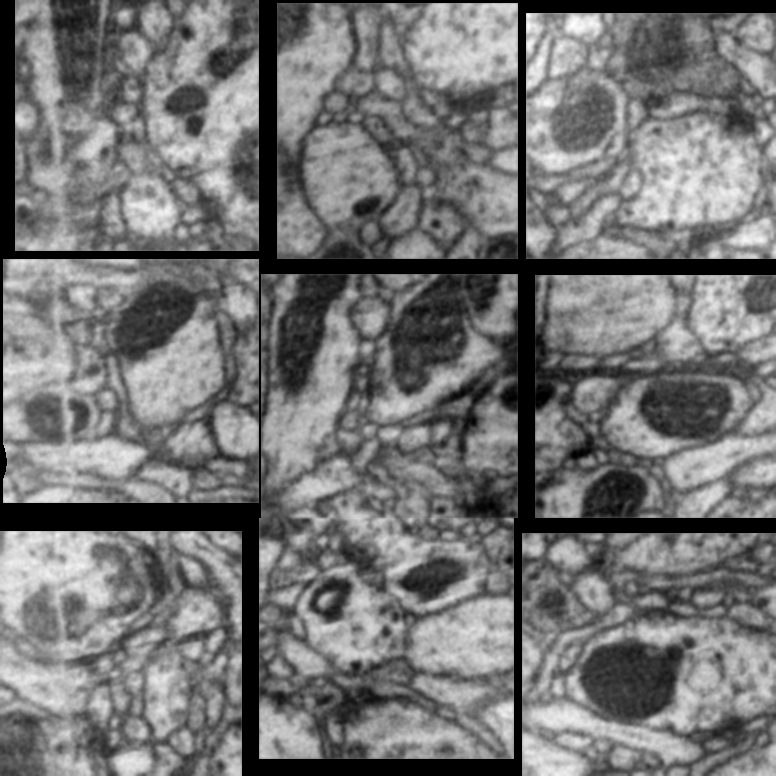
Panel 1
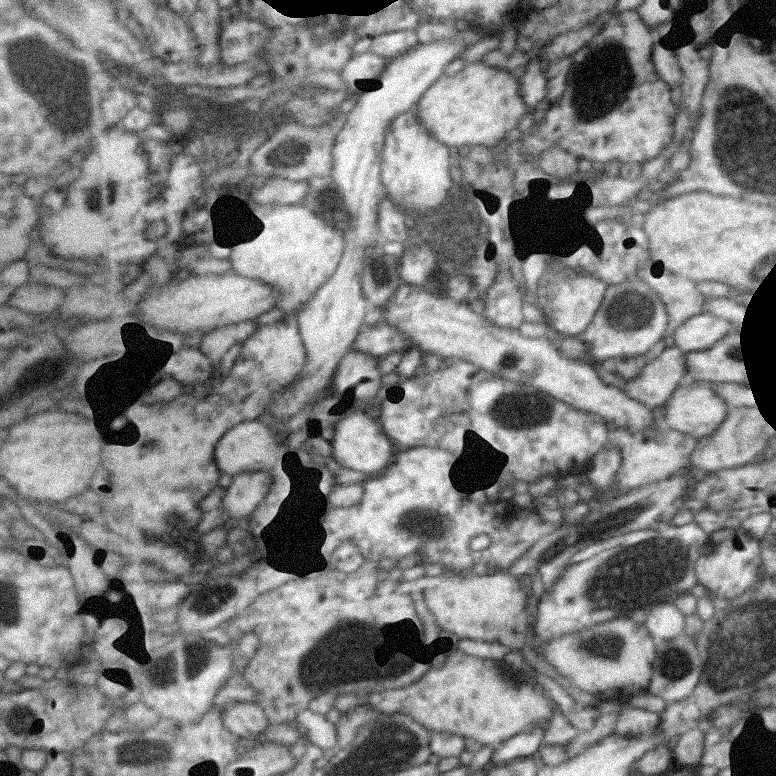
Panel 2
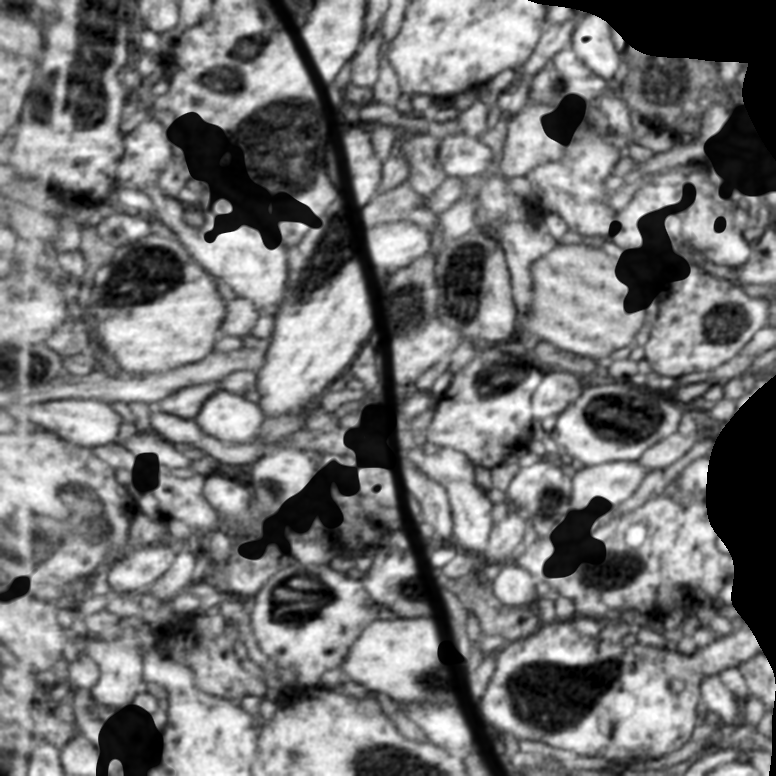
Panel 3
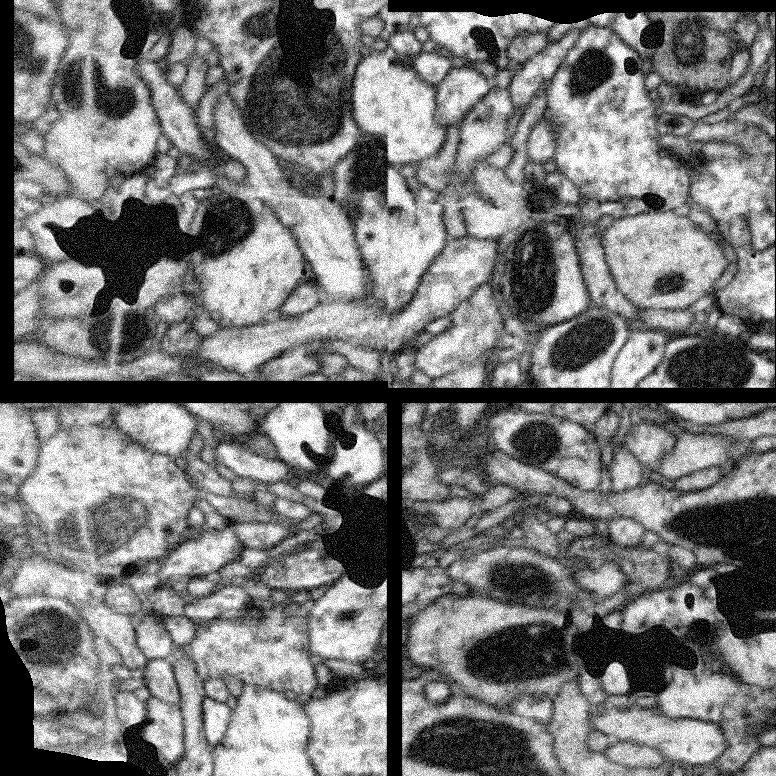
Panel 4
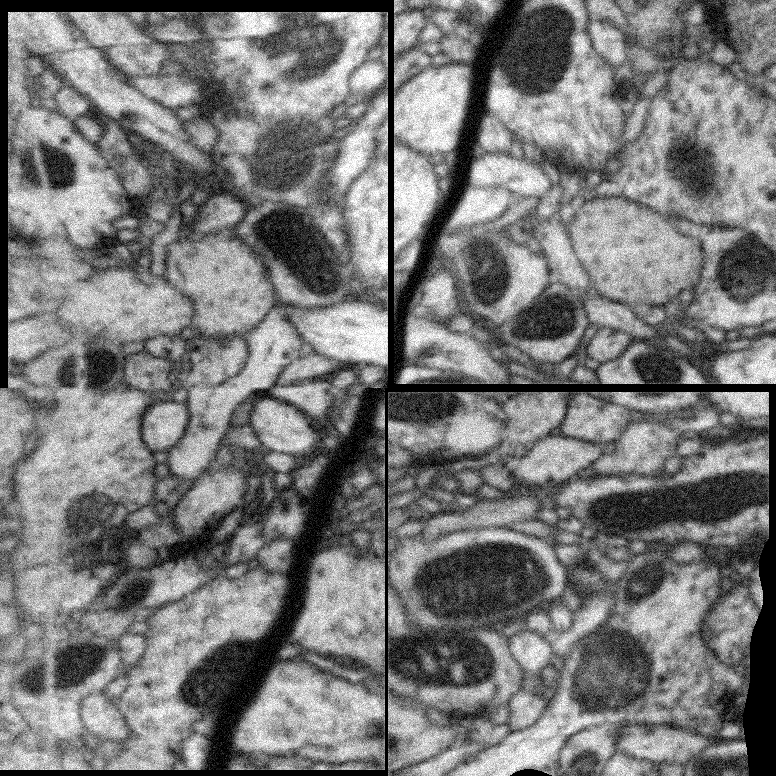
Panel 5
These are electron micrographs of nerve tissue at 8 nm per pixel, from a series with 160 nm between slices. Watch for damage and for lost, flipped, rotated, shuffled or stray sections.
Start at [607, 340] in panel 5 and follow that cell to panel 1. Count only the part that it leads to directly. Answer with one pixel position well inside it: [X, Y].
[598, 392]

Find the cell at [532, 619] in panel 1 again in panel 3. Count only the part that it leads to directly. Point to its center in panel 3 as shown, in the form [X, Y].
[515, 624]

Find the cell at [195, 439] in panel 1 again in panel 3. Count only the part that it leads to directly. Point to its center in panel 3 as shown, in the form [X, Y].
[187, 404]

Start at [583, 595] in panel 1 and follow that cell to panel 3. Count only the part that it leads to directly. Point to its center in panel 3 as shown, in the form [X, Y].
[512, 584]

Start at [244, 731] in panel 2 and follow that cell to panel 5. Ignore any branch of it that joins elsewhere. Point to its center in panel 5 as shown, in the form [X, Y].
[105, 722]

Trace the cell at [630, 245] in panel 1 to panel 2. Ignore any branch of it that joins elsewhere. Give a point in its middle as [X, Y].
[701, 236]

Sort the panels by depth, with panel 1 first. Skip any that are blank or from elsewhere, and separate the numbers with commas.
1, 3, 4, 5, 2

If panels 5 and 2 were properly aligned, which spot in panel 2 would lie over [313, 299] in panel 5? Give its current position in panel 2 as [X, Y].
[363, 273]

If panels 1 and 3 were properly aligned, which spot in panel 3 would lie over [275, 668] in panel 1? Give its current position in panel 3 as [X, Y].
[221, 661]

